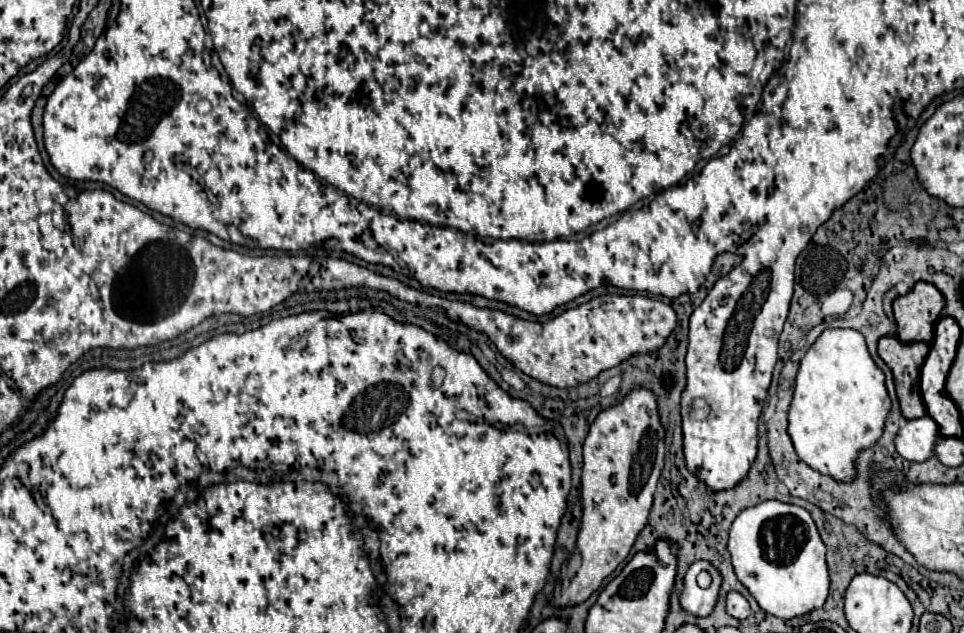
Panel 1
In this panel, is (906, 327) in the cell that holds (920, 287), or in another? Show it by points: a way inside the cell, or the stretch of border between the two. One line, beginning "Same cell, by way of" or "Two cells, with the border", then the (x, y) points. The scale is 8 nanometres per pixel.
Same cell, by way of (913, 308)

